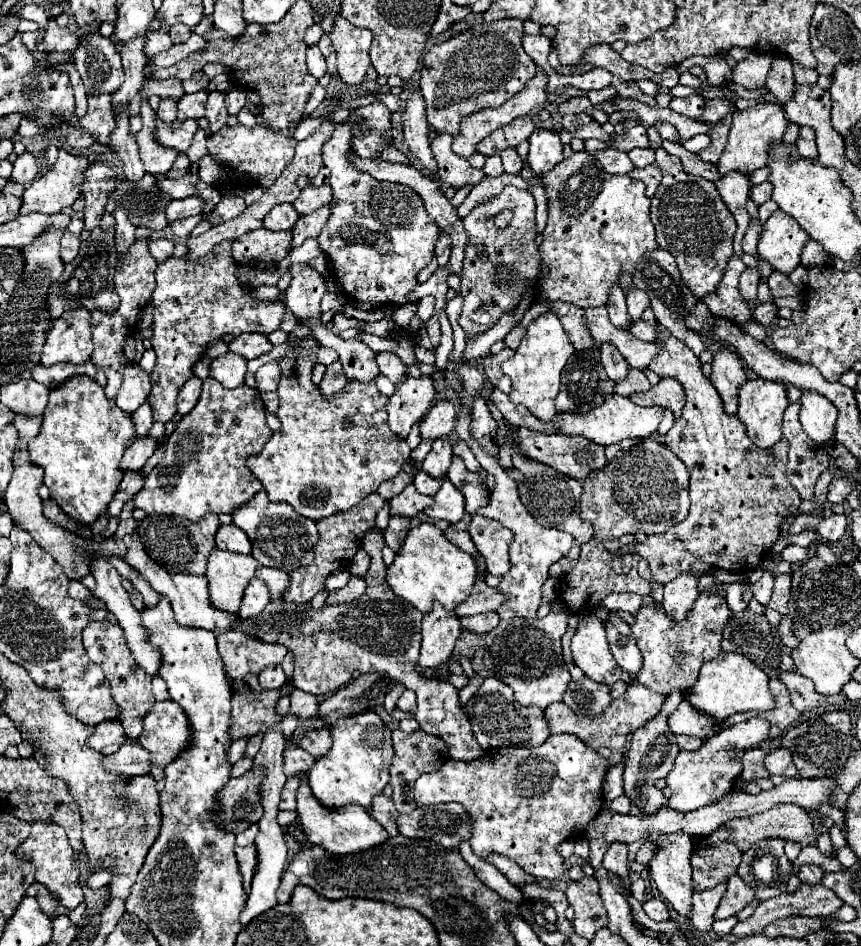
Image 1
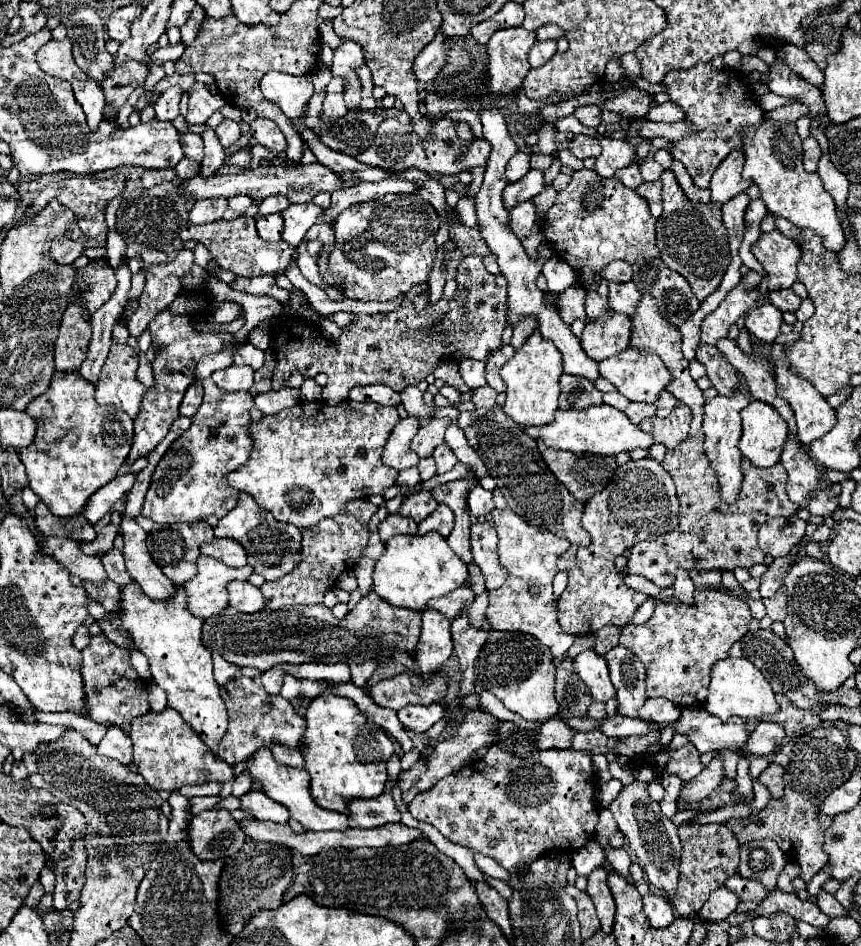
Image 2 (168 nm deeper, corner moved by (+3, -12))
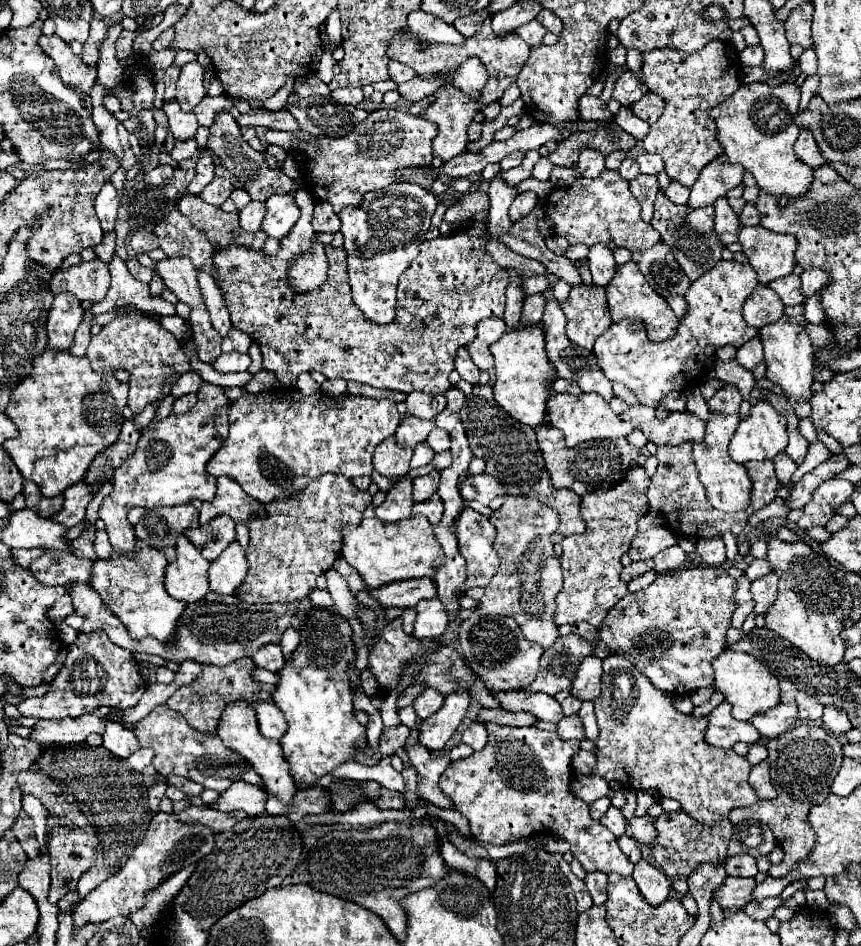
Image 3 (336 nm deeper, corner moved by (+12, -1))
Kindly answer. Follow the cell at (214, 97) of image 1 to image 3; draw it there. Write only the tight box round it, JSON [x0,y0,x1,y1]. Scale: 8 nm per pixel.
[188,147,214,195]

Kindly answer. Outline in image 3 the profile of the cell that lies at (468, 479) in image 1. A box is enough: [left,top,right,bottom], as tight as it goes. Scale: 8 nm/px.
[460,475,504,503]

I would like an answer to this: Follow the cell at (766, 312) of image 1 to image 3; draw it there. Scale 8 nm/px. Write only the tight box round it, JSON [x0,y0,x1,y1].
[742,285,784,329]

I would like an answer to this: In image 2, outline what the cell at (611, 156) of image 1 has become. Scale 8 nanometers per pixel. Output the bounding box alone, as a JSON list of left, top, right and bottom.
[615,164,643,188]

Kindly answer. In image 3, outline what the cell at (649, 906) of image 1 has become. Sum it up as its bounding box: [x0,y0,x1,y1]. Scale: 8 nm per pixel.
[632,861,670,905]

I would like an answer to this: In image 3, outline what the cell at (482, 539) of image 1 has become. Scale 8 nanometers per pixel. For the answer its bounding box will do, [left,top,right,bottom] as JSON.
[458,507,498,593]

